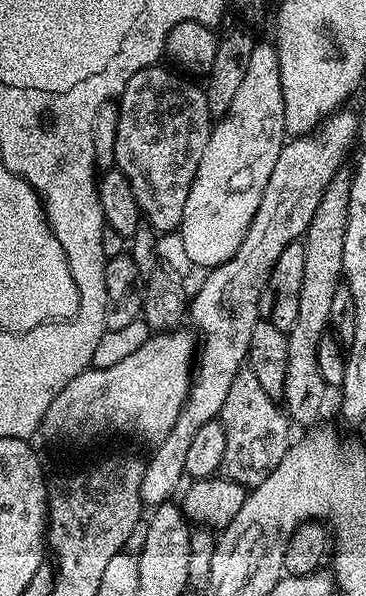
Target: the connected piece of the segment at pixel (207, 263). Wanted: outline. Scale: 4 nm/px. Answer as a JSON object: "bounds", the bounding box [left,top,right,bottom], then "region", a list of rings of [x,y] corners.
{"bounds":[180,42,287,270],"region":[[[258,42],[252,50],[252,59],[248,61],[248,70],[244,73],[242,85],[232,106],[228,106],[226,115],[210,129],[204,158],[200,158],[200,170],[196,170],[192,190],[188,190],[188,202],[184,202],[184,218],[180,233],[191,265],[199,264],[202,270],[209,270],[228,262],[228,258],[232,258],[232,254],[240,250],[240,242],[244,242],[248,234],[248,226],[252,226],[252,218],[256,218],[260,198],[264,198],[264,186],[268,186],[272,166],[276,166],[276,158],[280,158],[280,150],[287,139],[278,49],[273,43]]]}

